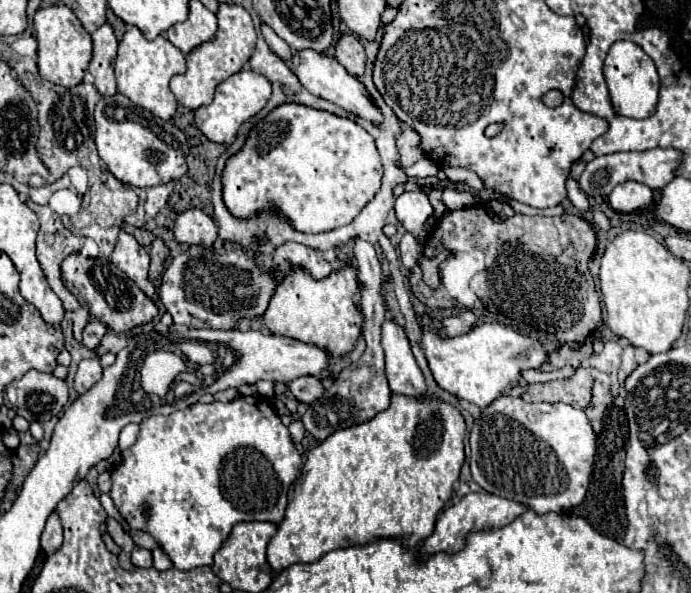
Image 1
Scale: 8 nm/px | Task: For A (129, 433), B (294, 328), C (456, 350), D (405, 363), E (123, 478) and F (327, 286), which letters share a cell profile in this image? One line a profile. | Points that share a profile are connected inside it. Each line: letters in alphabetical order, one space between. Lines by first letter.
A
B F
C
D
E

